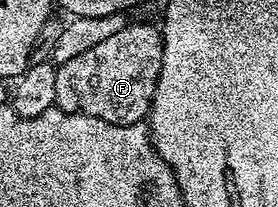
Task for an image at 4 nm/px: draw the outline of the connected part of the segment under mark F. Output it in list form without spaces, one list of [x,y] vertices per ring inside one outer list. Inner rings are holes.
[[[128,21],[118,33],[111,34],[106,41],[91,46],[90,49],[76,57],[59,64],[56,69],[54,93],[56,107],[70,115],[89,115],[98,117],[107,123],[134,125],[144,123],[148,110],[154,101],[154,89],[158,85],[158,73],[162,69],[162,37],[160,27],[152,23],[134,23]]]

